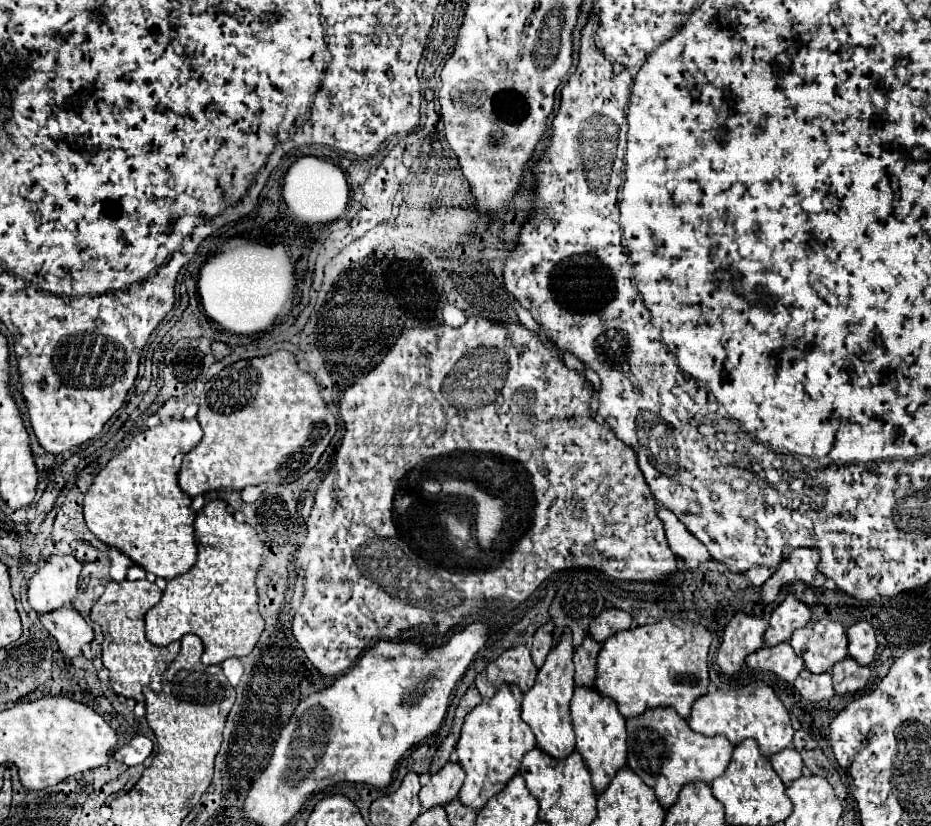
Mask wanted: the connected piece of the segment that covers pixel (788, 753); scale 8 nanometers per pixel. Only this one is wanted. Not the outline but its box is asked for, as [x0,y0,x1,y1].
[770,747,802,787]

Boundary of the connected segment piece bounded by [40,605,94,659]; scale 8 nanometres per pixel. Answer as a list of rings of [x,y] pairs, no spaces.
[[[72,605],[48,611],[40,615],[40,621],[54,635],[60,651],[70,659],[78,657],[82,653],[82,647],[94,639],[92,627]]]

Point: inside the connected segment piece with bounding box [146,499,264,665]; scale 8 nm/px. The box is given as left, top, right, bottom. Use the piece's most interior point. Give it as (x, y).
(216, 600)

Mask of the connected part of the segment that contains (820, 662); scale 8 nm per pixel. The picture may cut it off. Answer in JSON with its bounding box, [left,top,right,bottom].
[790,621,846,673]

